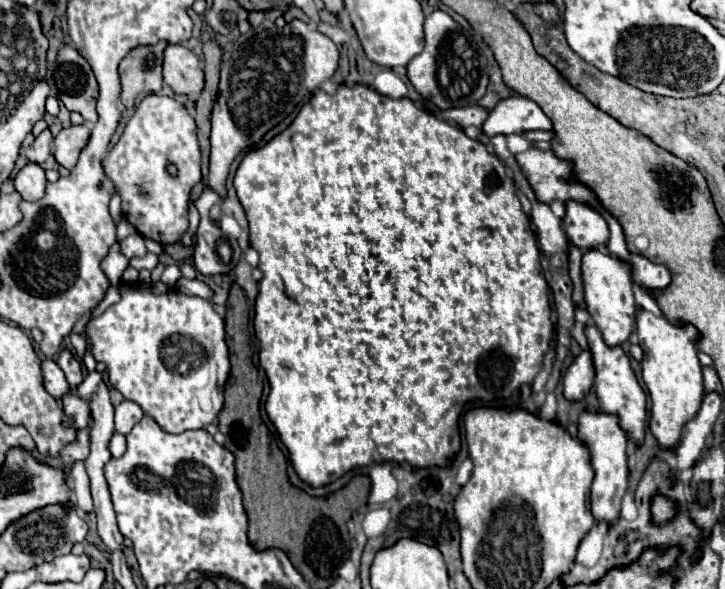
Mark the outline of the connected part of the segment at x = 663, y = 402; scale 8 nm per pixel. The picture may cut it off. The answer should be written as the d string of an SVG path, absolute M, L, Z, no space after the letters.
M638 310L636 314L636 332L640 348L644 350L642 380L652 400L650 430L662 448L674 452L680 444L682 428L698 414L702 406L704 384L702 384L702 364L698 360L696 350L698 332L690 324L680 328L668 322L664 316L654 316L644 310Z

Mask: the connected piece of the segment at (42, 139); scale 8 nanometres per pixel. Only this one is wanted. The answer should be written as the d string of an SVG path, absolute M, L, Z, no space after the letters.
M46 128L40 136L36 136L34 144L24 150L24 156L26 156L30 162L42 164L50 154L52 154L52 134L50 134L50 130Z

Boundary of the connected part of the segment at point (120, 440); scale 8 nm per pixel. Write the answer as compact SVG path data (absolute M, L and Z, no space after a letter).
M114 432L112 440L110 440L110 454L112 454L112 458L120 458L124 452L126 452L126 438L122 434Z

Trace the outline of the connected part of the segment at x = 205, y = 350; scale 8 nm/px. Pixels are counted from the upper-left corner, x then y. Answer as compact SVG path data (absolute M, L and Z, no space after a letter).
M120 286L120 294L122 300L112 304L102 316L90 320L86 324L86 336L88 336L88 344L92 346L92 354L98 362L104 362L108 368L108 380L110 384L128 400L134 400L142 406L144 414L152 416L166 432L186 432L186 430L196 430L196 428L206 428L208 424L216 422L222 406L224 406L224 384L228 380L228 372L230 372L230 362L228 362L228 352L226 352L226 344L224 344L224 320L214 312L212 302L204 300L204 298L196 298L196 296L186 296L182 292L166 292L166 294L152 294L152 292L132 292L128 286Z

